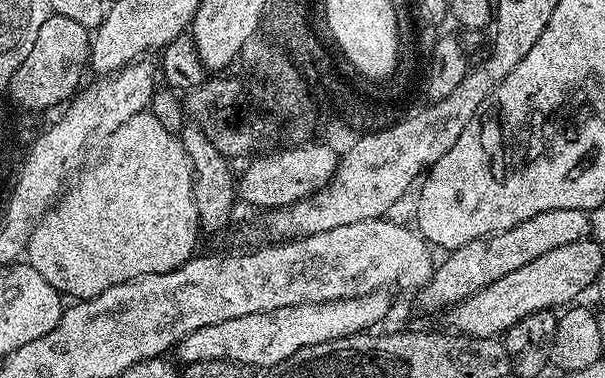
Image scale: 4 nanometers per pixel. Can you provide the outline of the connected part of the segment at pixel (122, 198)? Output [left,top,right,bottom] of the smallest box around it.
[25,109,200,301]

